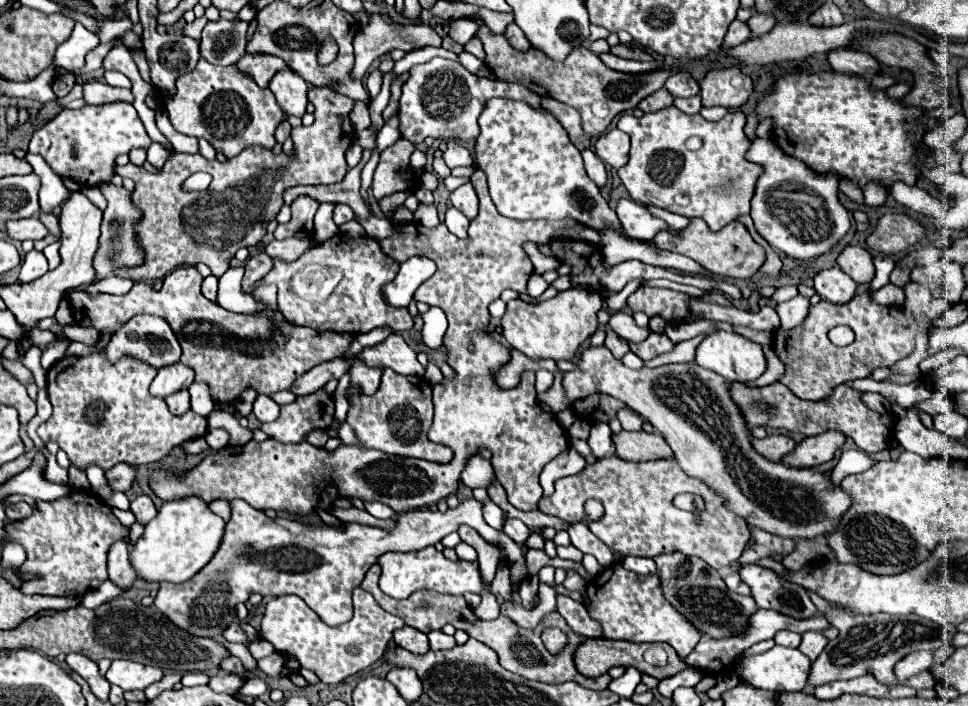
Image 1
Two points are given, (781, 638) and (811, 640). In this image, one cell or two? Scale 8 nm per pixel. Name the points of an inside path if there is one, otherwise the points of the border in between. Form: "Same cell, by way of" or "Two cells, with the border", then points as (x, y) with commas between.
Two cells, with the border (798, 648), (802, 640), (802, 634)

